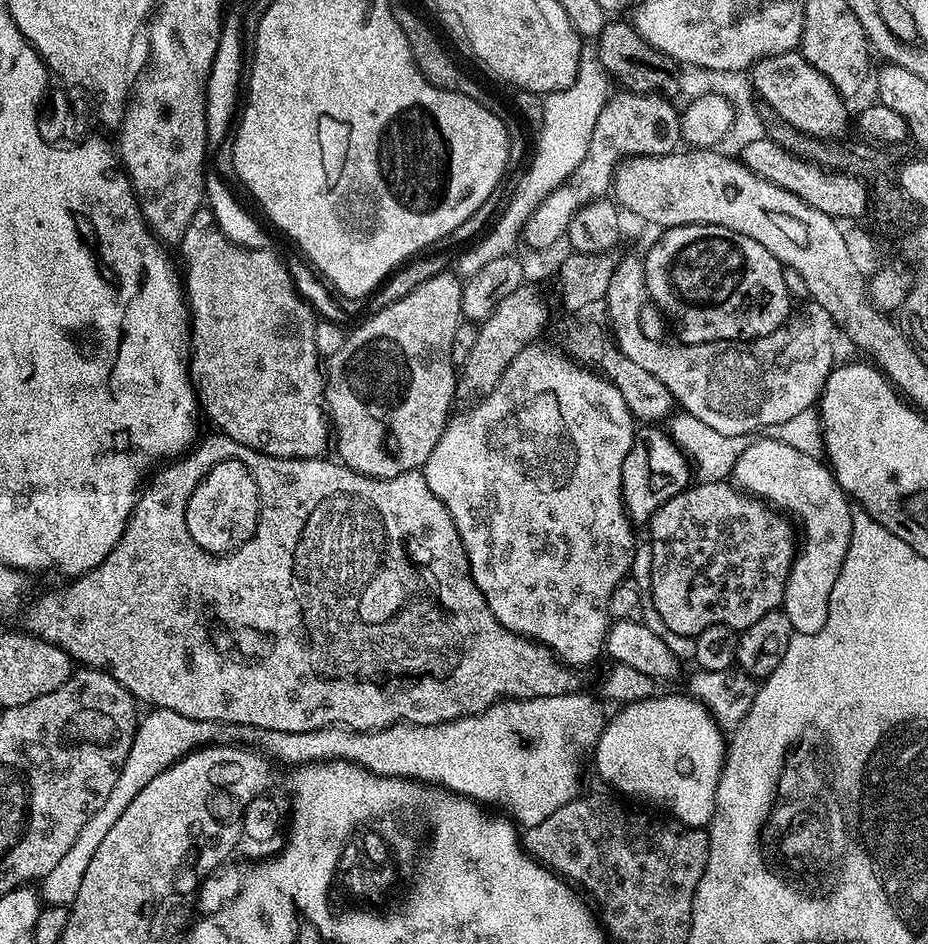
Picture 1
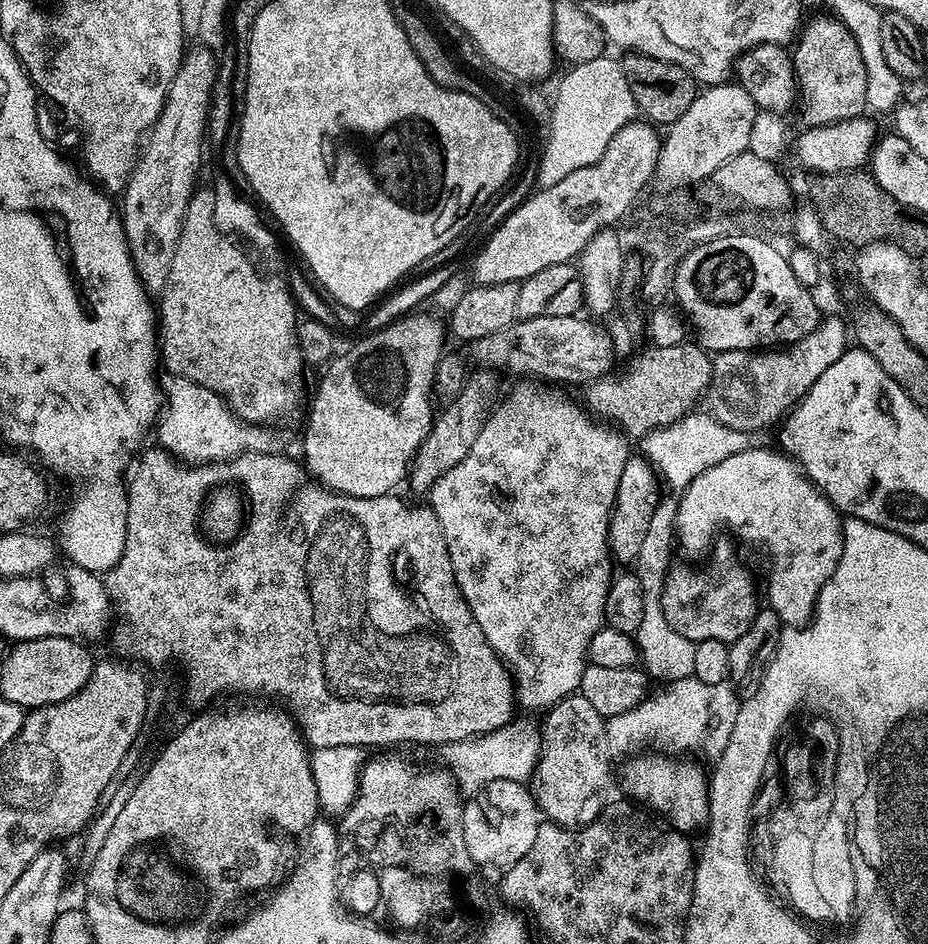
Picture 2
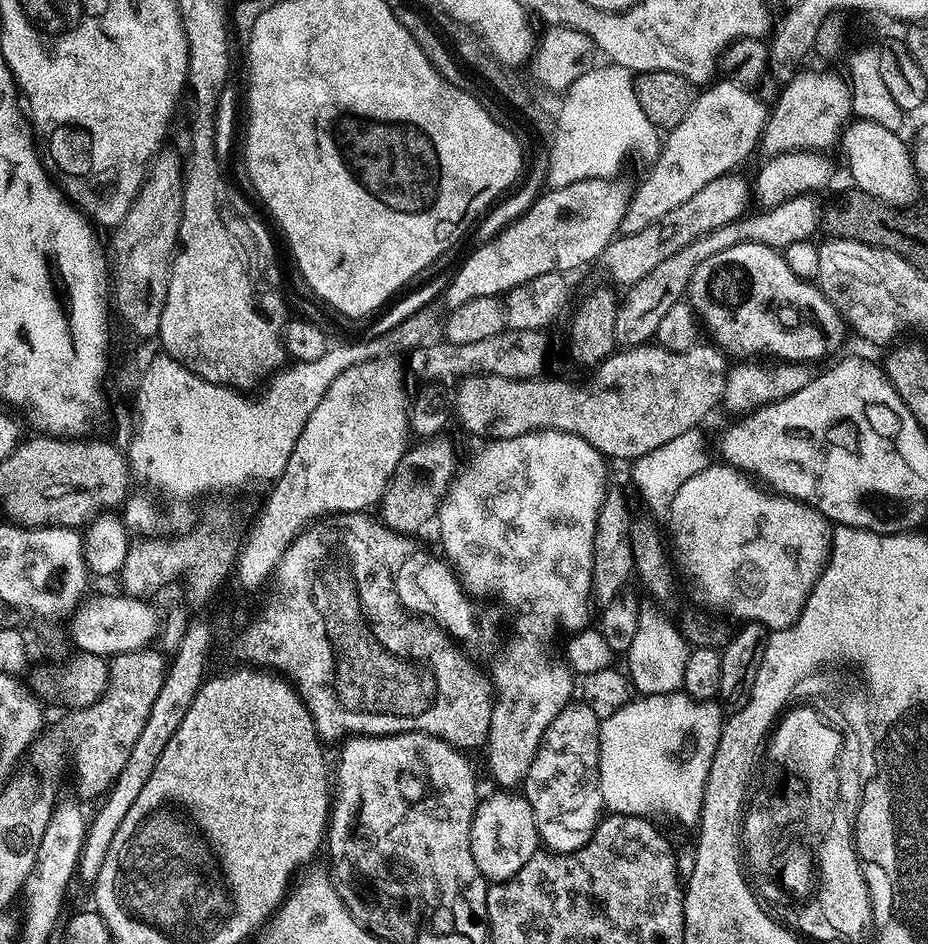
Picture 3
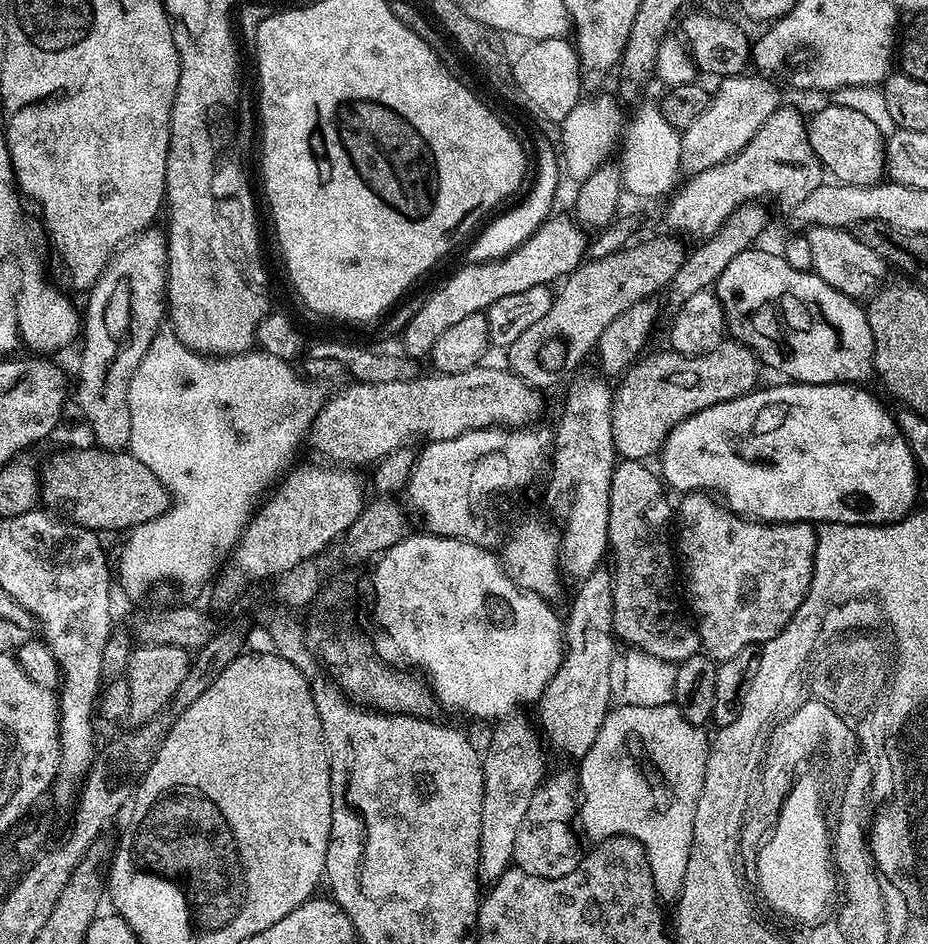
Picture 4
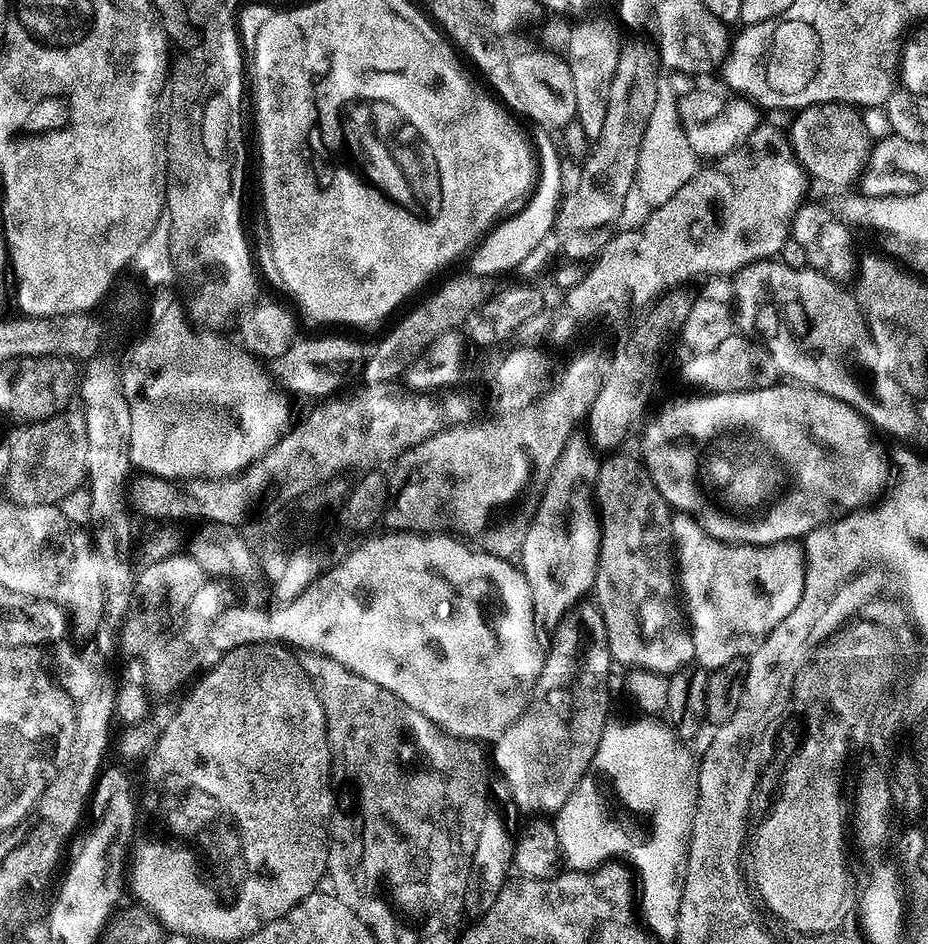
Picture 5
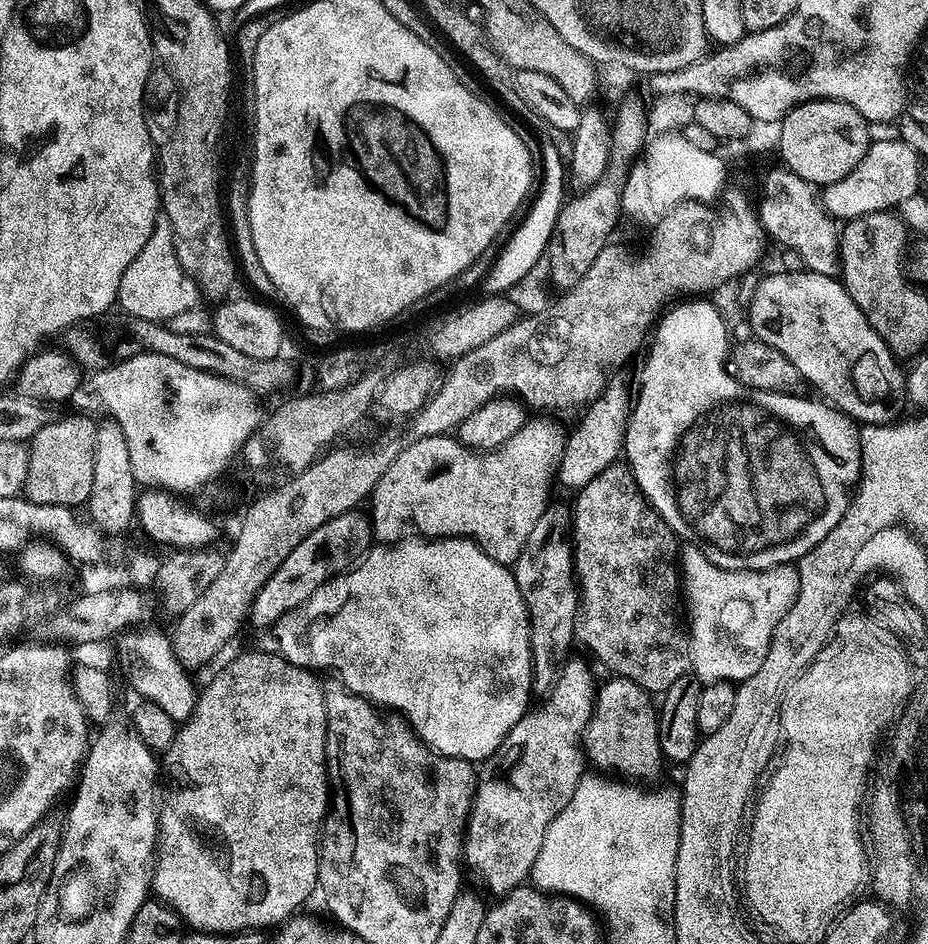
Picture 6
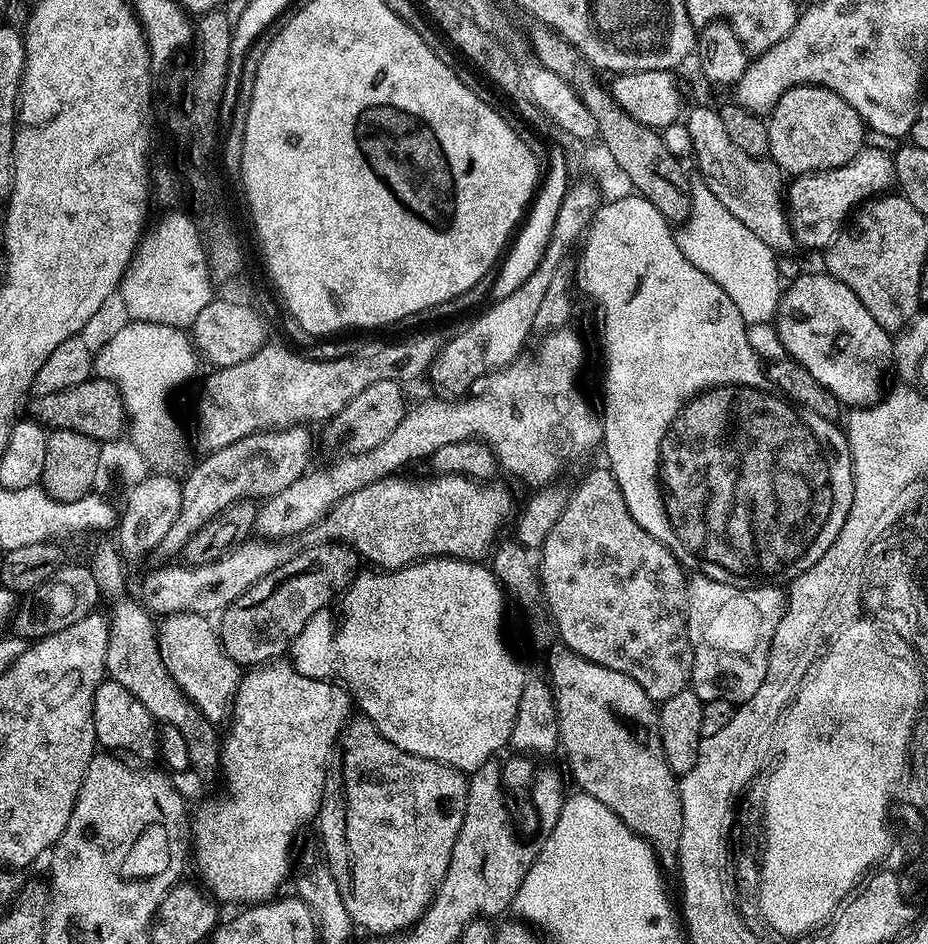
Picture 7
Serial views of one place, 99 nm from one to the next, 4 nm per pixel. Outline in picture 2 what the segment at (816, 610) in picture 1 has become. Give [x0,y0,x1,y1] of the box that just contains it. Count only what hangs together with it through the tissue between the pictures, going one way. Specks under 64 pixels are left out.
[675,446,844,628]

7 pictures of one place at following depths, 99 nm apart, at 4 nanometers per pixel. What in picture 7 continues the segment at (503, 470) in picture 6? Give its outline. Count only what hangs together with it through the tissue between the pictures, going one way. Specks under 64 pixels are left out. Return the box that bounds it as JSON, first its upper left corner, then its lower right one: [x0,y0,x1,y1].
[306,472,512,570]

